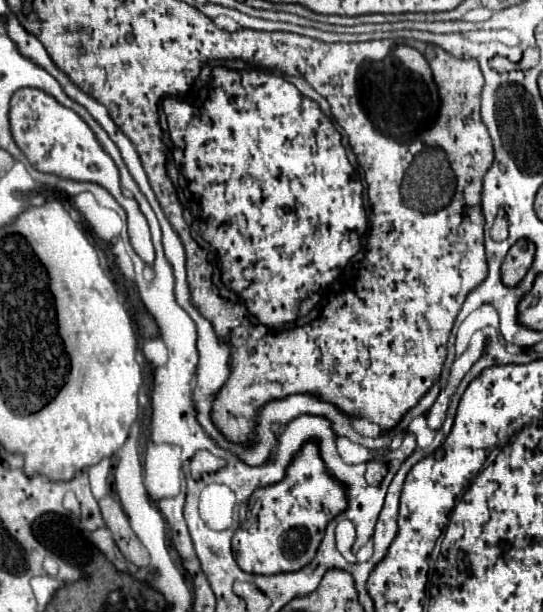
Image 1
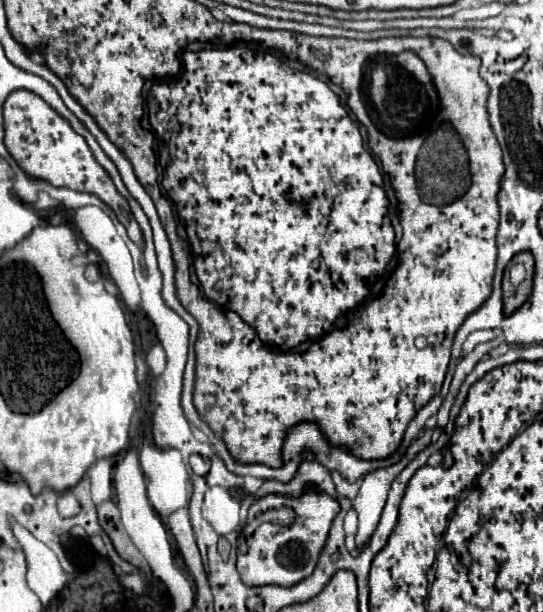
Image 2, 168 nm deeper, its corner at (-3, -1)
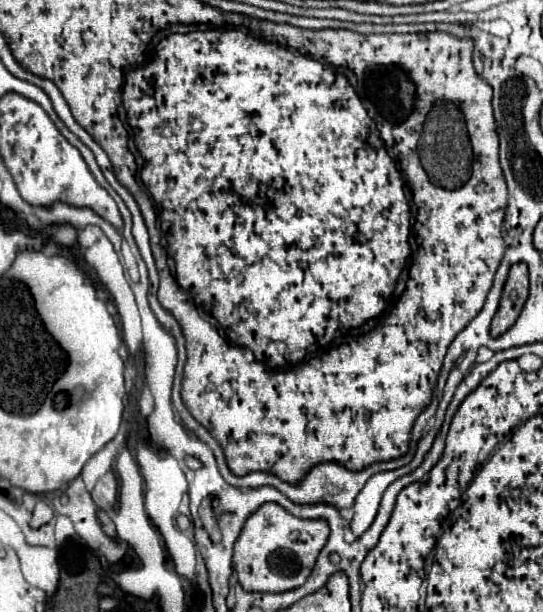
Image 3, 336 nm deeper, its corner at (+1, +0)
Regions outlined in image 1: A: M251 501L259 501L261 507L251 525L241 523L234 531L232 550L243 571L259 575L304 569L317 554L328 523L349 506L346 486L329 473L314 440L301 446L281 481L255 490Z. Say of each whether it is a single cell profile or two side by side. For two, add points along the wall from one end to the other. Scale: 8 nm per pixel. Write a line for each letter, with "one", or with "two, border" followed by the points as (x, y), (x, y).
A: one

